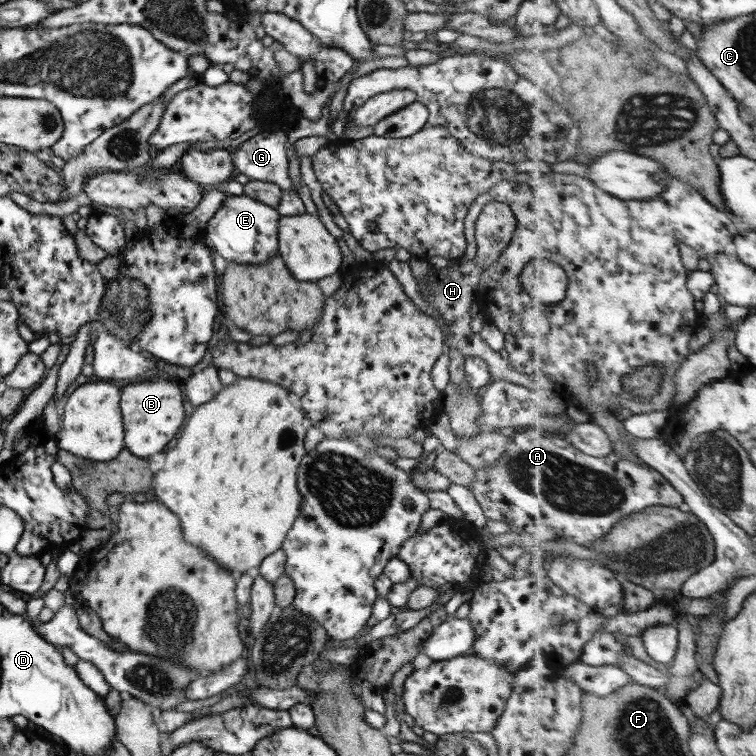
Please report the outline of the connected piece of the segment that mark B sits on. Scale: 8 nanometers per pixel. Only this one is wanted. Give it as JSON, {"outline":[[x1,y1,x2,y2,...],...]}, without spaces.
{"outline":[[147,378,143,384,129,384,124,386,120,391,119,408,121,411,123,430,125,430,123,436,123,444,125,448,136,456,137,458,147,459,151,454,157,454,161,452,163,447,181,428,183,424,183,418,185,418,185,412,183,411,183,396,176,384,170,384,167,381,158,381,155,379]]}

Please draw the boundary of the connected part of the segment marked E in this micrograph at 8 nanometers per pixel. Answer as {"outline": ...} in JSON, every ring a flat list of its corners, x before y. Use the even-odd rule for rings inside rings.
{"outline":[[243,194,228,195,206,222,201,234,227,263,261,265,278,255,277,220,279,214,273,207]]}

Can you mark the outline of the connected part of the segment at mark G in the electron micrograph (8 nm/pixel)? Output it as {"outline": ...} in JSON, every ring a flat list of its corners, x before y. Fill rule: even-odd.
{"outline":[[264,130,251,136,231,151,231,164,249,179,270,182,282,191,293,190,287,174,283,130]]}

